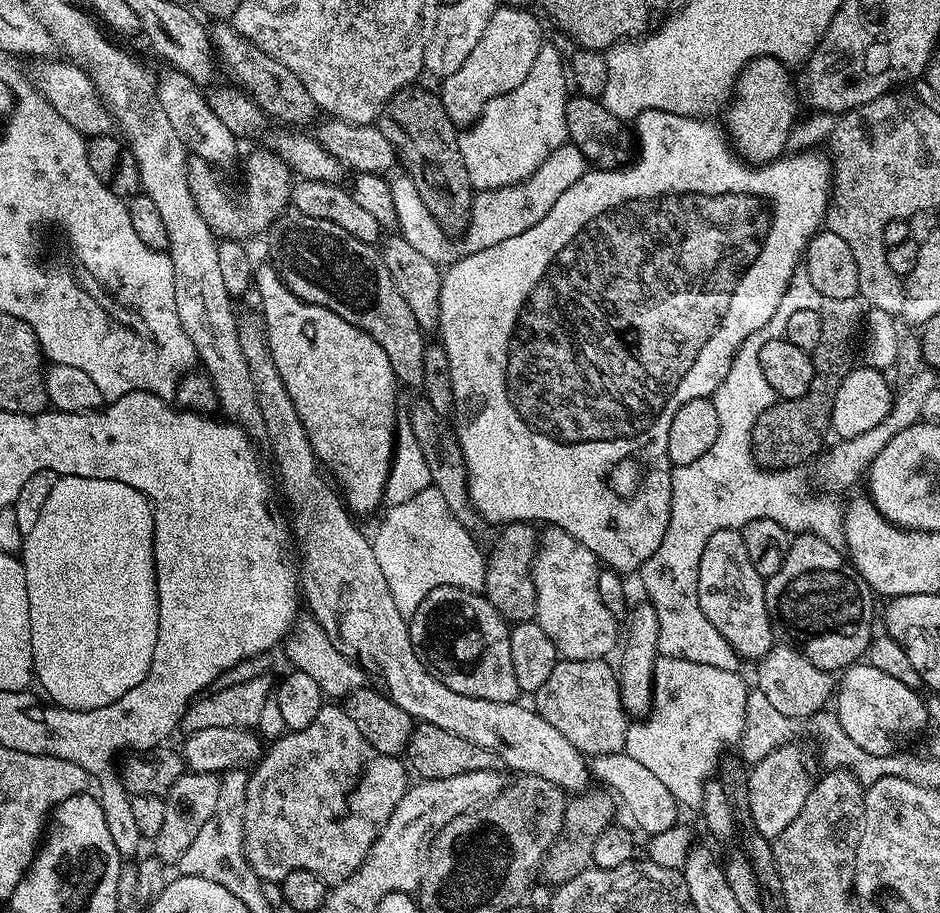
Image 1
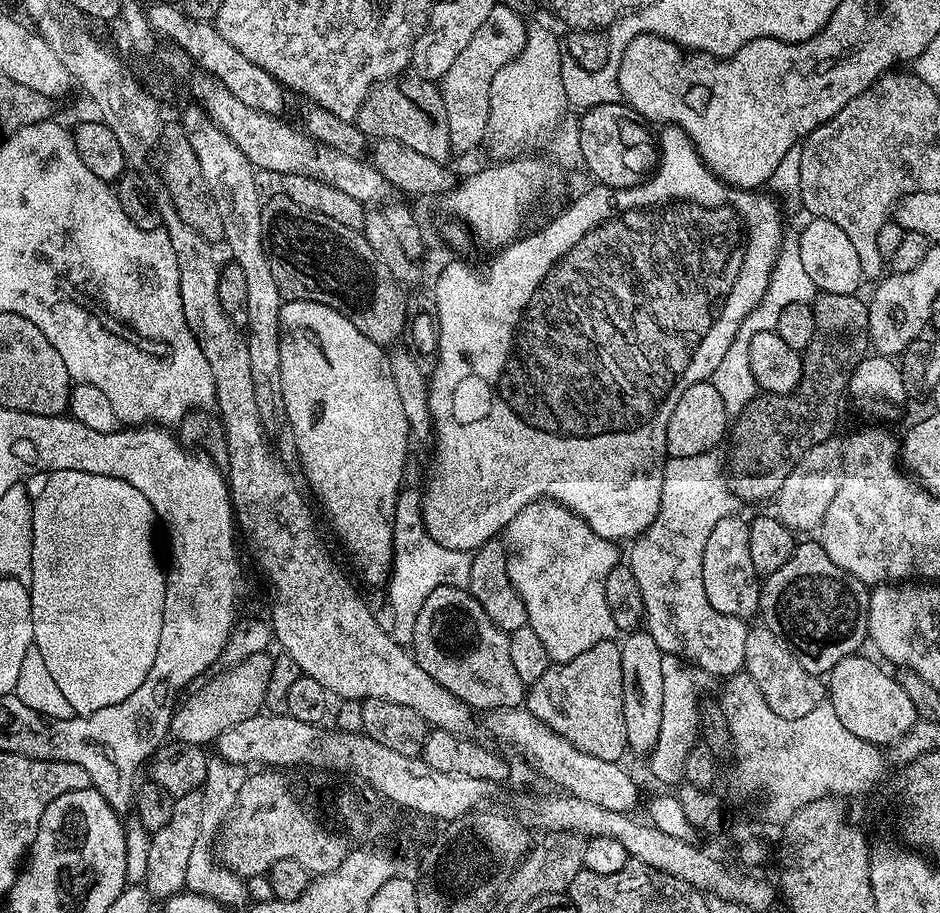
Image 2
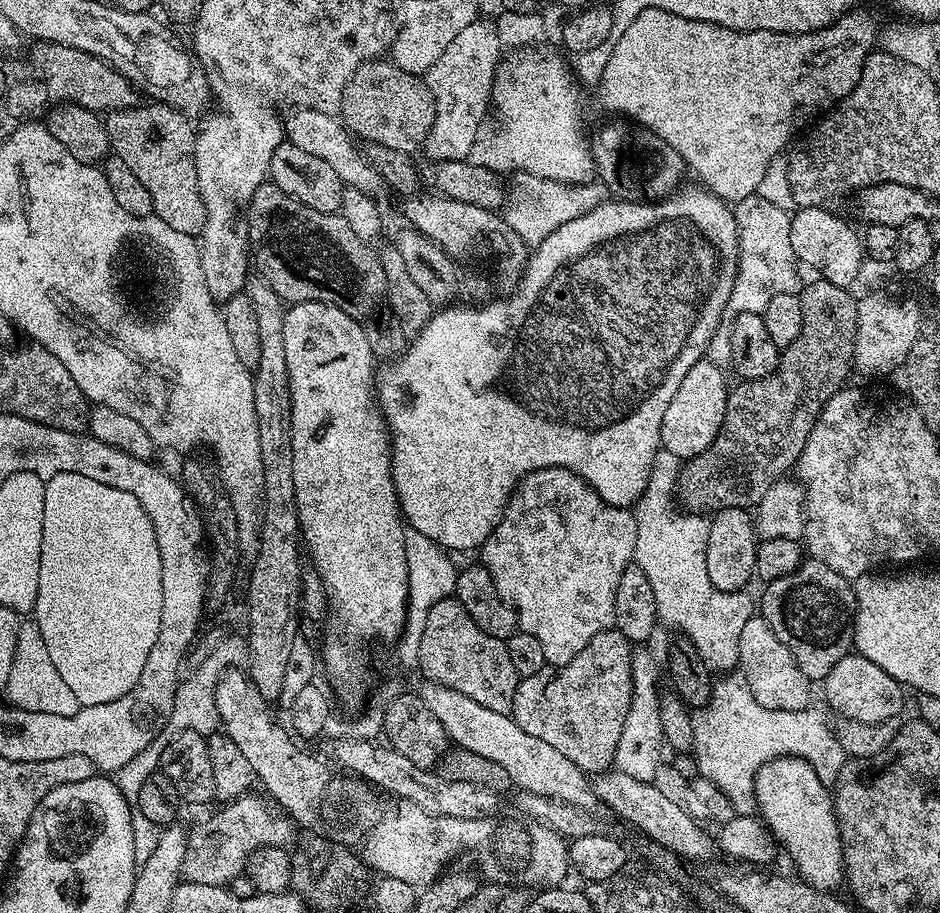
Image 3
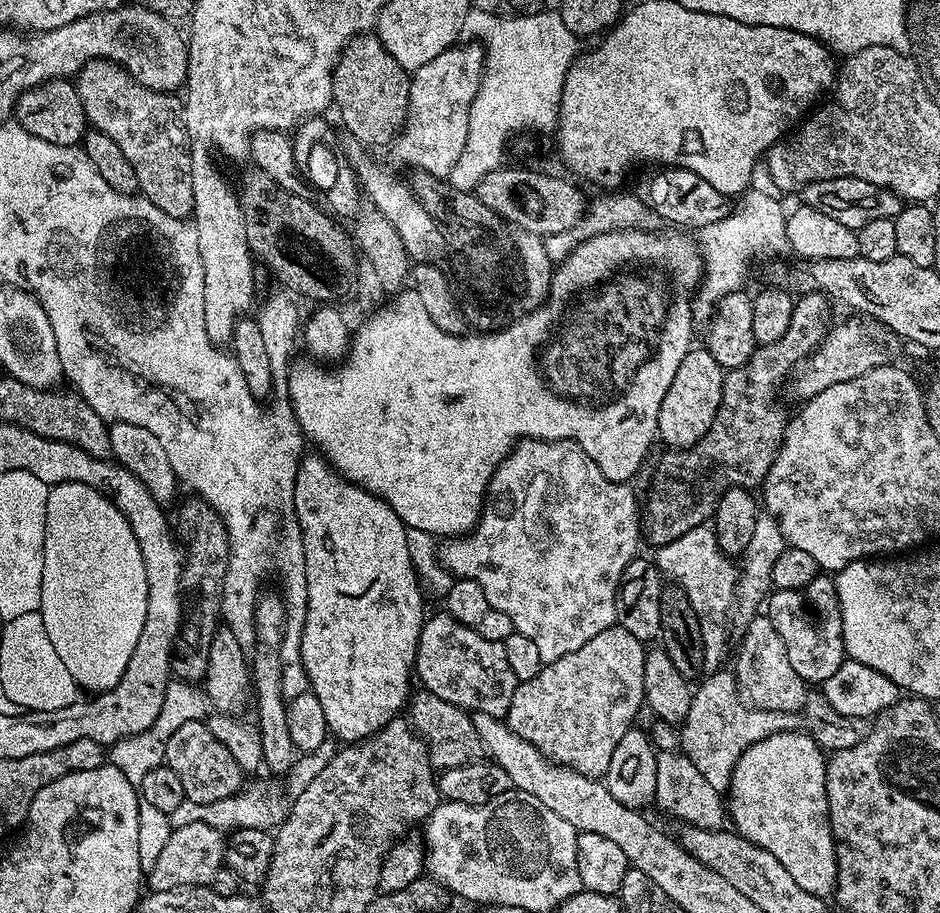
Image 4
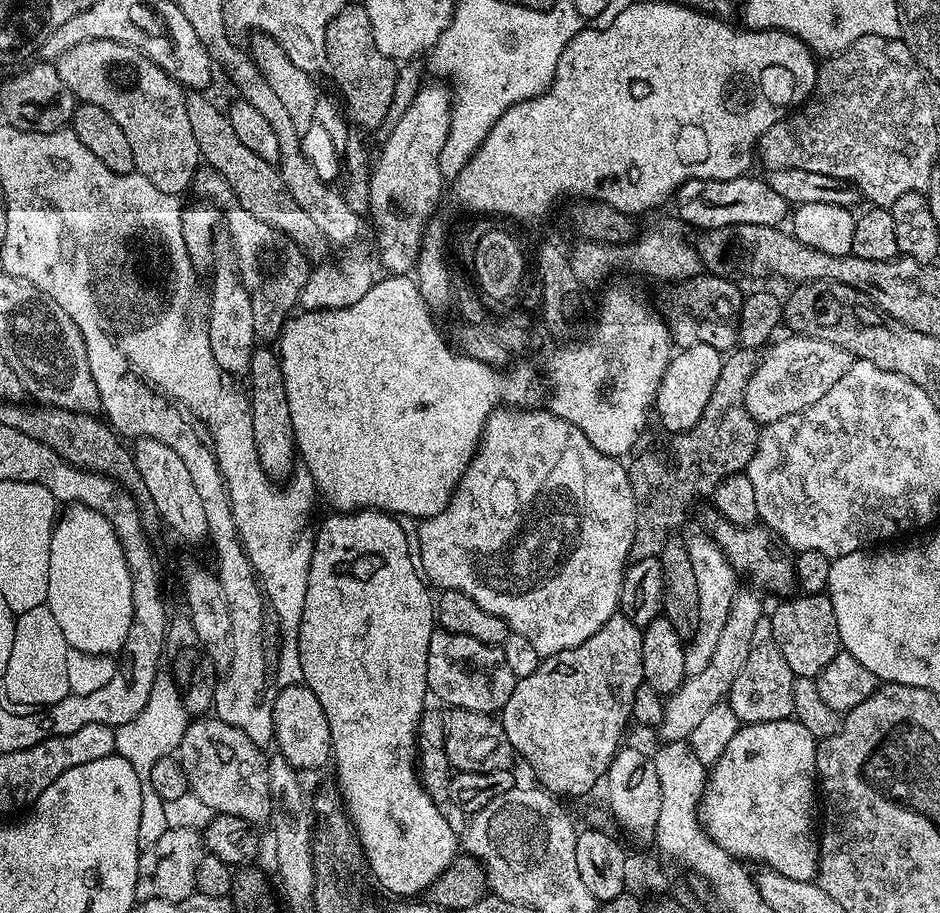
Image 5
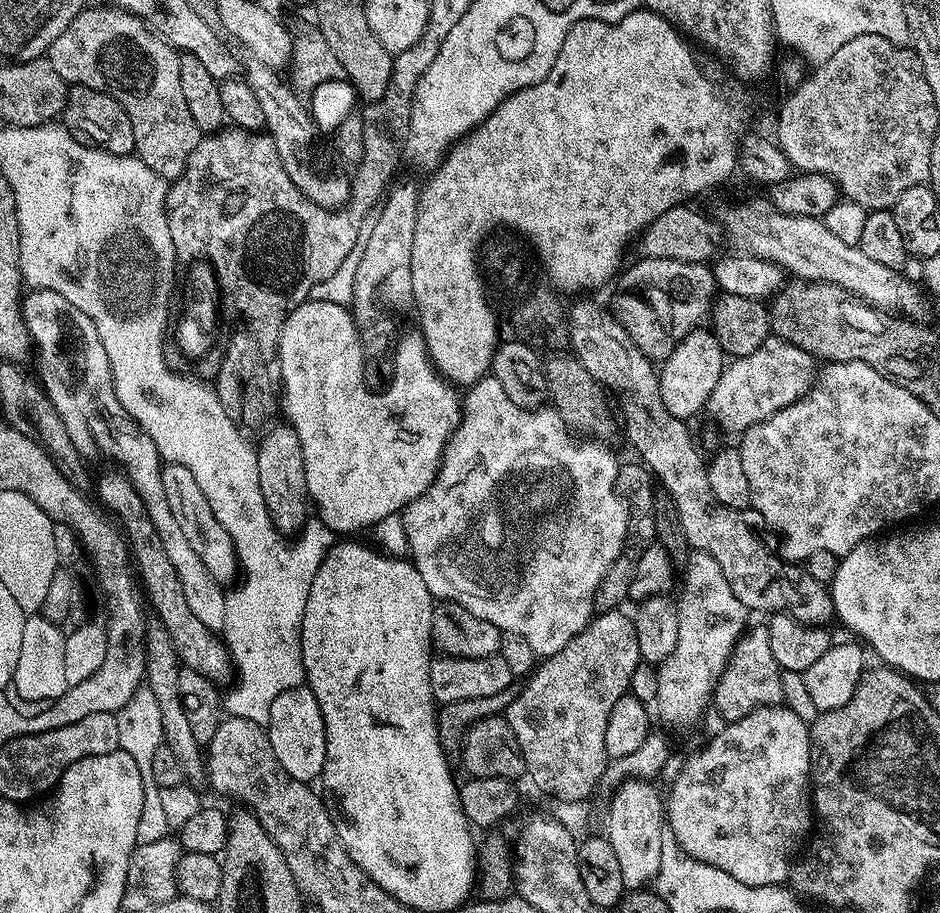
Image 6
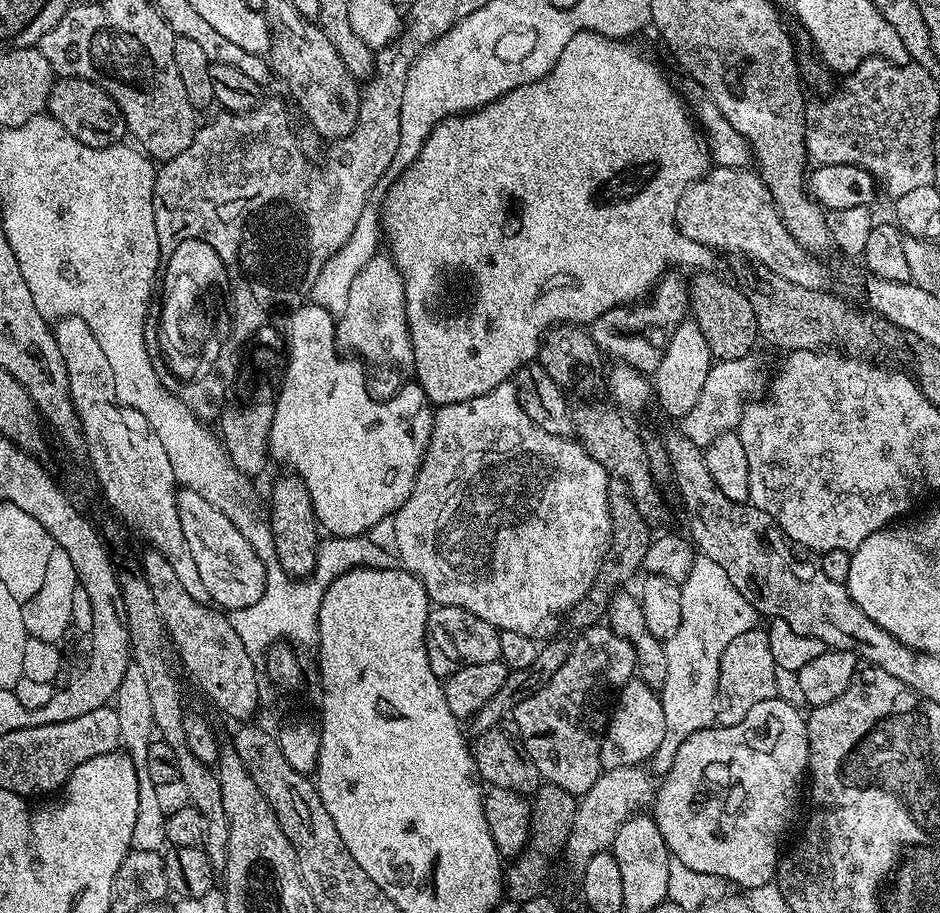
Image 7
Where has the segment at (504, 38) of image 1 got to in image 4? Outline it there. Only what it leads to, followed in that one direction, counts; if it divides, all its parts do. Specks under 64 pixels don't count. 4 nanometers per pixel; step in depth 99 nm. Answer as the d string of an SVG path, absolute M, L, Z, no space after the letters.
M460 42L447 48L442 54L438 54L438 58L430 58L430 62L426 62L426 66L417 68L411 73L408 81L410 86L408 122L390 148L390 151L402 163L409 164L409 169L429 172L435 176L446 178L458 158L462 156L466 147L470 106L478 94L480 83L484 77L484 53L484 45L479 42Z

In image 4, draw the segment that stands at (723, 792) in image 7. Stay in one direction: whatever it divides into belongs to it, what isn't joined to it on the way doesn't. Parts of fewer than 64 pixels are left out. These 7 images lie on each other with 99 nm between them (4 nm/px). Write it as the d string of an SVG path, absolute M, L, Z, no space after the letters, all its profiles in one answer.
M804 730L770 734L766 739L754 742L738 758L732 770L732 780L726 791L726 812L732 818L731 827L742 838L754 842L762 850L770 850L782 867L790 873L790 878L810 890L810 894L831 897L836 890L836 847L832 837L832 827L828 817L826 798L826 774L824 765L826 752L816 744L814 738Z

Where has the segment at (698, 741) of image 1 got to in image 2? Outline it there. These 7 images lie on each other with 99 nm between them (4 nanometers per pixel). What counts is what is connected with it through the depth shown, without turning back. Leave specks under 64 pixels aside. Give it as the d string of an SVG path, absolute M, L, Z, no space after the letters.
M664 654L661 673L663 677L662 725L660 736L648 756L648 761L650 761L650 770L658 781L676 786L683 781L687 756L692 752L692 743L695 740L697 743L700 734L699 704L710 678L706 672L685 663L676 655Z

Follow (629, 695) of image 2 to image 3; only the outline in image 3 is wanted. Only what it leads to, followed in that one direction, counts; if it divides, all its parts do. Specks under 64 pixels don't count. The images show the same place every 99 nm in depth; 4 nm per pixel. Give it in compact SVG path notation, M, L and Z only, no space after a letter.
M633 651L630 707L622 724L621 737L618 738L614 766L630 778L648 783L653 783L656 770L664 763L662 752L666 750L660 721L660 676L662 680L661 661L659 664L648 652Z

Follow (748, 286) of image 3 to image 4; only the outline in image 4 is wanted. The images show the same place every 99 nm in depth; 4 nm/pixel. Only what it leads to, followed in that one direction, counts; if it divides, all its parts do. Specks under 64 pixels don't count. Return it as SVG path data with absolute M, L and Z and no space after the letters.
M749 189L741 195L740 199L742 200L739 204L737 202L732 209L732 213L727 215L726 218L697 229L697 247L700 249L701 256L704 259L704 272L696 292L696 298L699 303L700 301L708 302L711 298L721 300L730 293L741 291L745 287L744 282L750 270L750 260L762 255L764 250L770 252L774 246L781 246L782 248L787 245L787 236L785 234L787 213L785 208L783 209L781 204L768 193L754 189Z

